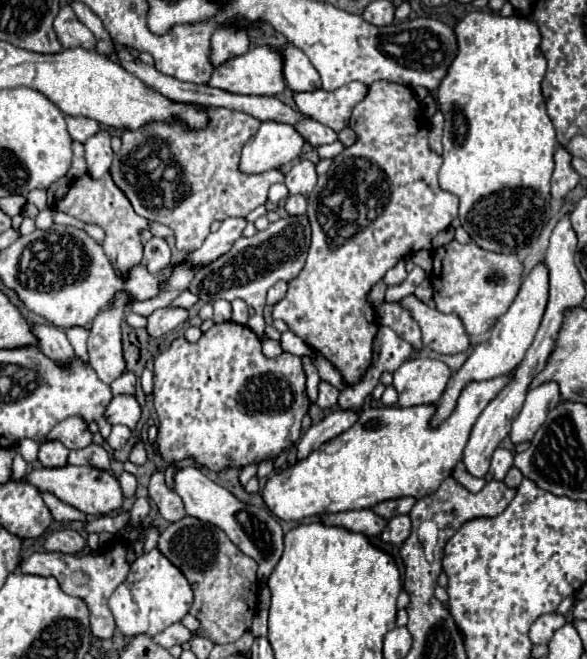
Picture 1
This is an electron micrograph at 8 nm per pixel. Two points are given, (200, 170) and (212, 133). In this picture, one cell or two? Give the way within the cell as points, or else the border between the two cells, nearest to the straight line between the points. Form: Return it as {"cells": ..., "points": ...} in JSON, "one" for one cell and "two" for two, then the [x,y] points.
{"cells":"one","points":[[195,156],[203,147]]}

